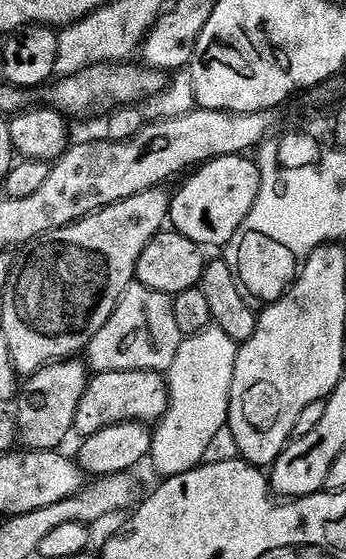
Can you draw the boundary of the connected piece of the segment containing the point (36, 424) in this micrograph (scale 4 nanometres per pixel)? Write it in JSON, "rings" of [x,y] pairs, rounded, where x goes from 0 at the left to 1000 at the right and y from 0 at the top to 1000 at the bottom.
{"rings":[[[188,642],[127,653],[72,680],[78,685],[72,692],[66,687],[46,717],[52,782],[72,794],[72,801],[156,807],[173,800],[171,794],[194,785],[197,773],[205,776],[217,769],[217,742],[257,680],[260,662],[231,642]]]}

